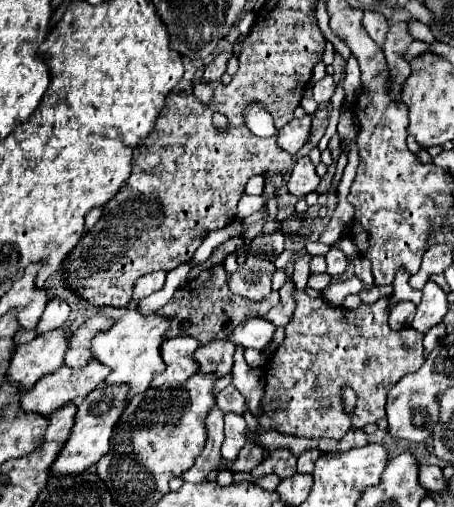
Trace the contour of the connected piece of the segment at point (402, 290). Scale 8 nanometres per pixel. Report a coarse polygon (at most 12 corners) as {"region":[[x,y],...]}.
{"region":[[397,271],[391,307],[399,301],[421,303],[421,291],[409,287],[409,273]]}

